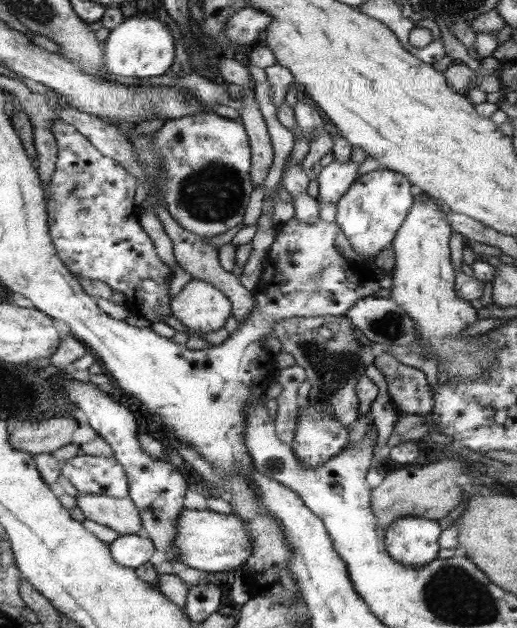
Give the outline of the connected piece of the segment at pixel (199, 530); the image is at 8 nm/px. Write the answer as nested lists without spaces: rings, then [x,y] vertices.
[[[184,508],[179,513],[176,538],[176,557],[181,563],[204,573],[236,571],[246,564],[252,554],[250,532],[242,520],[232,514],[219,513],[209,509]]]

